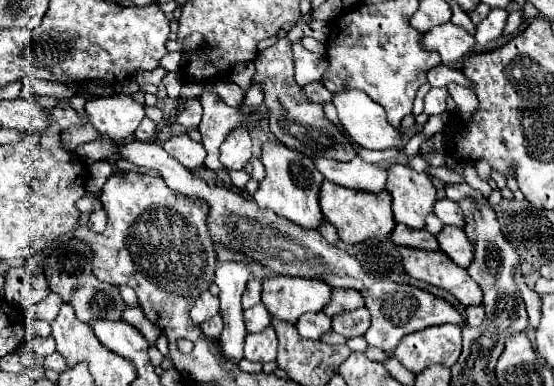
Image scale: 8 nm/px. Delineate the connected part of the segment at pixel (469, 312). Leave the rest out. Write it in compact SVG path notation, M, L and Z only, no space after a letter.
M472 304L472 308L466 308L466 324L468 326L480 326L484 320L484 306Z

